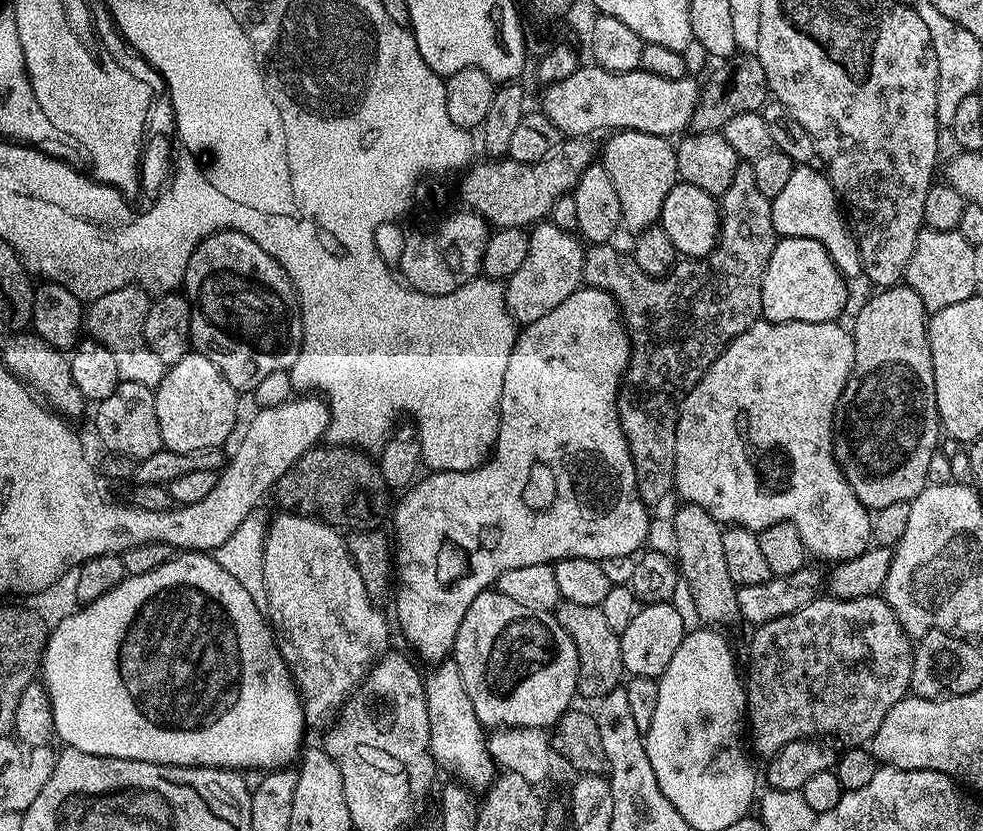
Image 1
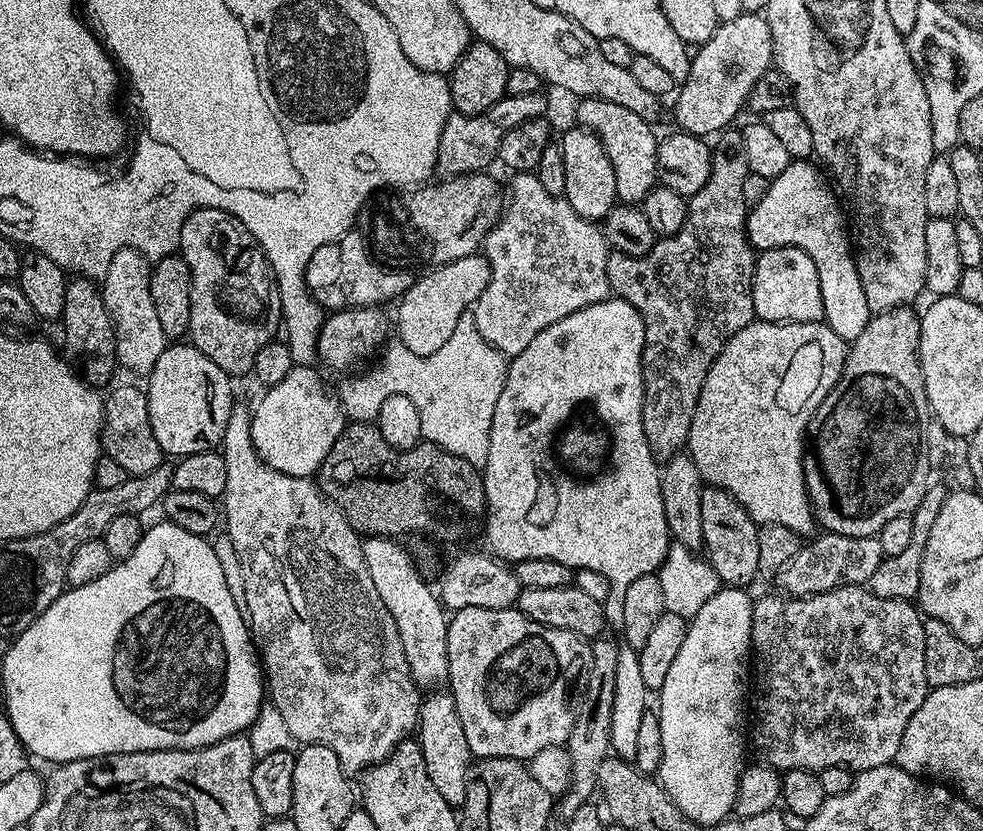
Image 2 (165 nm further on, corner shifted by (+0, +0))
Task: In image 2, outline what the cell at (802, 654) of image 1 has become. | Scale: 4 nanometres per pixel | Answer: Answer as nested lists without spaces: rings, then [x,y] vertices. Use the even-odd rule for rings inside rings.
[[[853,586],[851,588],[835,588],[829,592],[822,594],[814,594],[813,596],[789,596],[787,594],[775,594],[776,596],[764,596],[761,600],[757,599],[752,606],[752,654],[751,659],[754,661],[754,676],[756,672],[756,713],[750,716],[750,744],[756,747],[756,752],[763,763],[770,765],[771,768],[789,772],[797,768],[798,770],[810,770],[811,772],[820,773],[826,770],[826,766],[844,766],[851,768],[853,773],[859,774],[877,768],[878,766],[886,766],[893,763],[898,754],[898,746],[902,742],[902,734],[906,730],[906,726],[910,722],[910,718],[914,718],[914,710],[918,710],[918,706],[922,706],[922,702],[929,694],[929,686],[926,682],[926,634],[924,633],[924,620],[918,611],[915,603],[907,600],[891,600],[890,598],[878,598],[874,593],[868,591],[864,586]]]

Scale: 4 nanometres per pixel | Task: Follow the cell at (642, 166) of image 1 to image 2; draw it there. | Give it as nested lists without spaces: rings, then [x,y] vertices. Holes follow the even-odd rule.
[[[586,96],[575,101],[576,116],[581,125],[599,138],[606,150],[606,158],[610,158],[610,166],[614,166],[614,186],[616,187],[616,198],[621,204],[639,205],[650,194],[652,188],[657,187],[658,177],[656,175],[656,146],[658,136],[652,133],[653,125],[647,120],[638,118],[634,110],[626,110],[626,106],[618,106],[618,102],[610,102],[606,98],[594,98]]]

